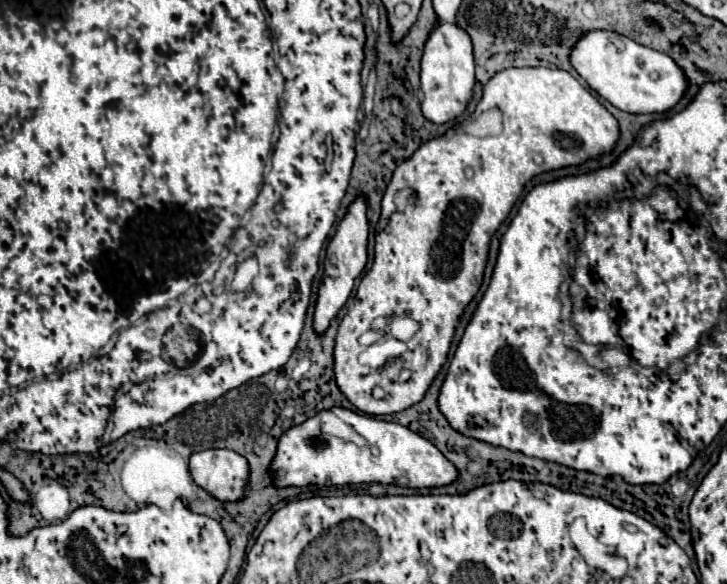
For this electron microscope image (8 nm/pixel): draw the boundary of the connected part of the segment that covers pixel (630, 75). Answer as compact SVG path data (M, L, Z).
M588 32L574 46L570 60L592 90L596 90L604 100L608 100L616 108L632 114L666 112L682 98L688 86L682 70L670 56L636 44L634 40L616 32Z

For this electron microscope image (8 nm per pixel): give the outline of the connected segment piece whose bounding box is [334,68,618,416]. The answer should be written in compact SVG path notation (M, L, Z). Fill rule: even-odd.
M508 68L508 70L502 70L500 74L494 74L486 84L484 84L484 96L482 100L478 102L476 106L476 112L470 116L470 120L454 126L452 130L448 130L446 134L442 134L440 138L432 138L428 140L426 144L422 144L410 158L406 158L392 174L392 180L384 192L384 198L382 198L382 212L380 212L380 222L378 222L378 228L376 228L376 246L374 246L374 264L372 268L364 274L358 290L356 290L356 298L354 298L354 304L348 308L348 312L344 314L344 318L340 320L340 326L338 326L338 336L335 339L334 346L334 376L335 382L340 388L340 392L362 412L370 414L370 416L386 416L386 414L394 414L394 412L402 412L406 408L410 408L412 404L420 402L424 398L424 392L428 390L428 386L432 384L434 376L438 374L438 370L442 368L442 364L446 362L446 356L448 356L448 350L450 350L450 342L452 342L452 336L454 336L454 330L456 330L456 324L460 320L460 314L462 310L468 306L468 302L476 296L480 284L482 284L482 274L484 274L484 266L486 266L486 256L488 256L488 244L490 244L490 238L492 234L498 230L498 226L506 220L506 216L510 214L514 202L518 200L518 196L522 194L524 190L524 184L540 174L540 172L546 172L546 170L556 170L556 168L562 168L562 166L572 166L572 164L580 164L588 158L594 158L602 152L610 152L614 148L618 140L618 122L616 118L568 72L564 70L552 70L552 68ZM492 108L500 108L502 112L502 130L498 134L472 134L472 128L470 128L470 122L474 122L482 112L486 110L492 110ZM400 190L414 190L416 192L416 200L414 202L408 202L402 210L396 206L396 194ZM394 314L402 316L402 314L410 314L412 320L416 320L420 324L420 330L418 334L408 342L408 354L406 354L406 368L412 372L412 378L404 384L398 382L398 376L384 376L384 392L386 396L382 400L376 400L372 396L372 388L380 384L380 376L362 376L366 374L366 366L358 364L358 354L362 352L362 346L358 344L358 338L372 328L372 320L378 318L378 316L384 316L384 318L392 318Z

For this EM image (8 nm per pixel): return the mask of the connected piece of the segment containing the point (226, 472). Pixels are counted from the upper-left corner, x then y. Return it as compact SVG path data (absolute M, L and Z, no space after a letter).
M202 450L190 456L190 474L194 482L222 502L242 498L248 486L248 462L234 450Z

